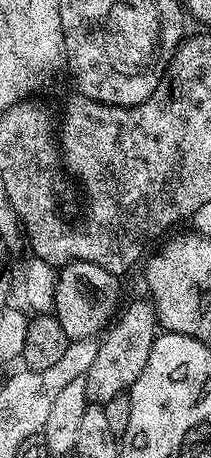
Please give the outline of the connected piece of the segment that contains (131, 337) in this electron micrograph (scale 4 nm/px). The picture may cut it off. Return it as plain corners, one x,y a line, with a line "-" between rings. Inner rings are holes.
145,296
135,299
122,312
121,319
115,322
104,331
105,339
98,341
95,360
84,376
87,396
93,404
104,404
111,400
111,396
119,396
133,387
135,380
139,380
143,373
143,368
147,368
147,356
151,356
151,348
159,333
157,309

